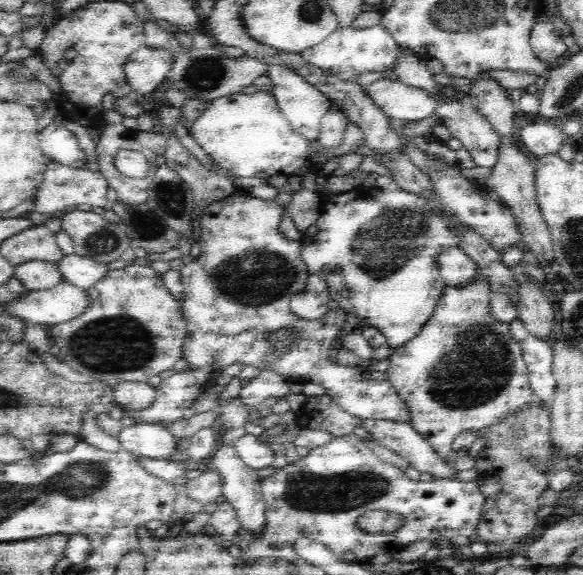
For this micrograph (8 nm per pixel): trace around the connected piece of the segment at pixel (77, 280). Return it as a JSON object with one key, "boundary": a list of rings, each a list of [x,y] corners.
{"boundary":[[[76,254],[66,256],[57,264],[64,282],[91,289],[101,283],[112,271],[107,264]]]}

